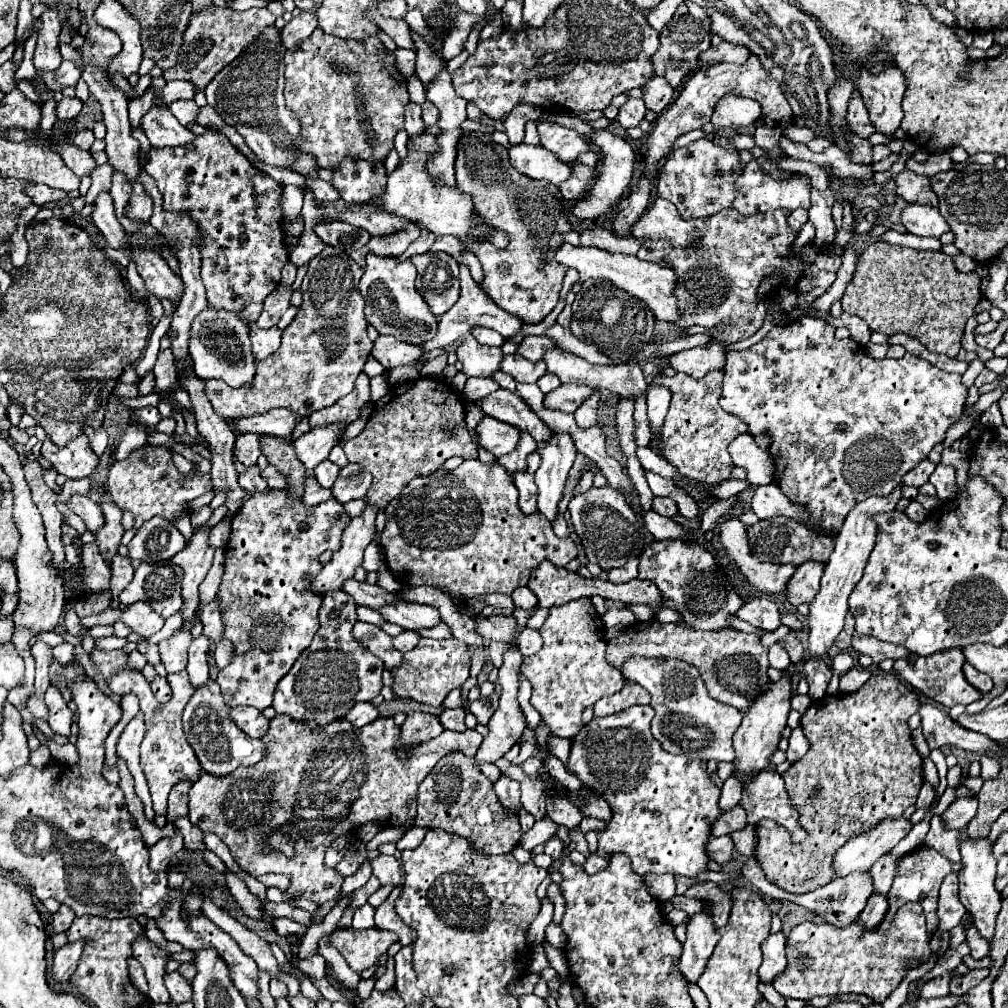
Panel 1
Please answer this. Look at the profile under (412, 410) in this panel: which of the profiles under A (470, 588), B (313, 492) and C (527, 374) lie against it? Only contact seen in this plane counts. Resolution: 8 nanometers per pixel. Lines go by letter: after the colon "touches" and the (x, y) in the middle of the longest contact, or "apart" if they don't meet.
A: touches (408, 484)
B: apart
C: apart

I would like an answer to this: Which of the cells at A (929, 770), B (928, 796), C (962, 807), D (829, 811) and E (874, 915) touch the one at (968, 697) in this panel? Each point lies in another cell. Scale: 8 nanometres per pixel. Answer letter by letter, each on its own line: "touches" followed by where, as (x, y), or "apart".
A: apart
B: apart
C: apart
D: touches (904, 681)
E: apart

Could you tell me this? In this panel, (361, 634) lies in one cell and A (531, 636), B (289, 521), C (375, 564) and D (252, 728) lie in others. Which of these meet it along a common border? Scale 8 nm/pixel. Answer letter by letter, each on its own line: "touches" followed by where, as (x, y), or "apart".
A: apart
B: apart
C: apart
D: apart

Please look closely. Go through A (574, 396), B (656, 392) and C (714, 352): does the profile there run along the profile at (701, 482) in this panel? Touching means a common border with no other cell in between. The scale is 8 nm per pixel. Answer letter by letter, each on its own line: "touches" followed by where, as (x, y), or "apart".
A: apart
B: touches (669, 403)
C: touches (703, 376)

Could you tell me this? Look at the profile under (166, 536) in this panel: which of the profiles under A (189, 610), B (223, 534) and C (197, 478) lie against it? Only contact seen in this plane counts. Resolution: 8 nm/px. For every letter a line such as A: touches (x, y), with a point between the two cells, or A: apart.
A: touches (177, 552)
B: apart
C: touches (155, 516)

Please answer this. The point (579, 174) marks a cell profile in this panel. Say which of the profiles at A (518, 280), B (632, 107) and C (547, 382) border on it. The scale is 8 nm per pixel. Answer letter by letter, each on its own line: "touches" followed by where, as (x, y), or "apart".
A: touches (563, 196)
B: apart
C: apart

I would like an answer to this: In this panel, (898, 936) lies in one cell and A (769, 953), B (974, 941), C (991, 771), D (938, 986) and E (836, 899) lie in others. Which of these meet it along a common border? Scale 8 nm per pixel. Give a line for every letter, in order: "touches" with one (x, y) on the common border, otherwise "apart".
A: touches (786, 960)
B: apart
C: apart
D: apart
E: touches (836, 924)

